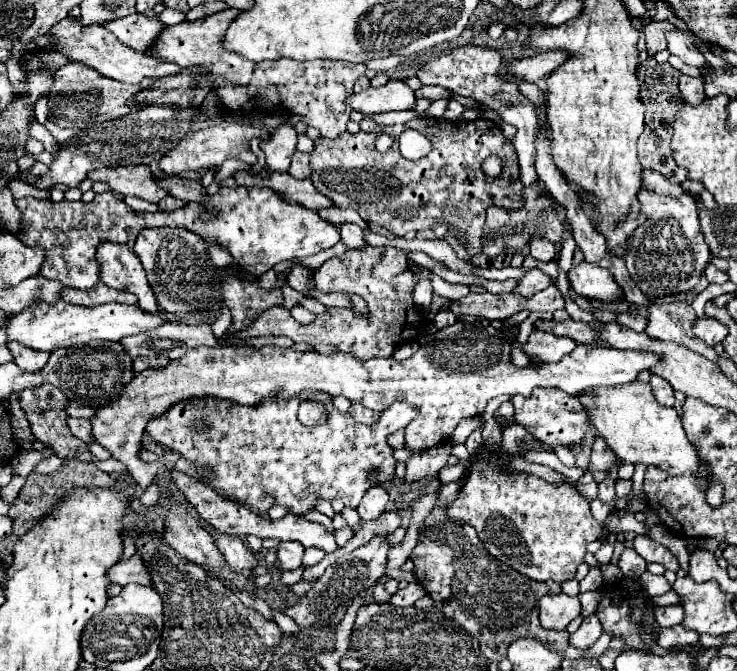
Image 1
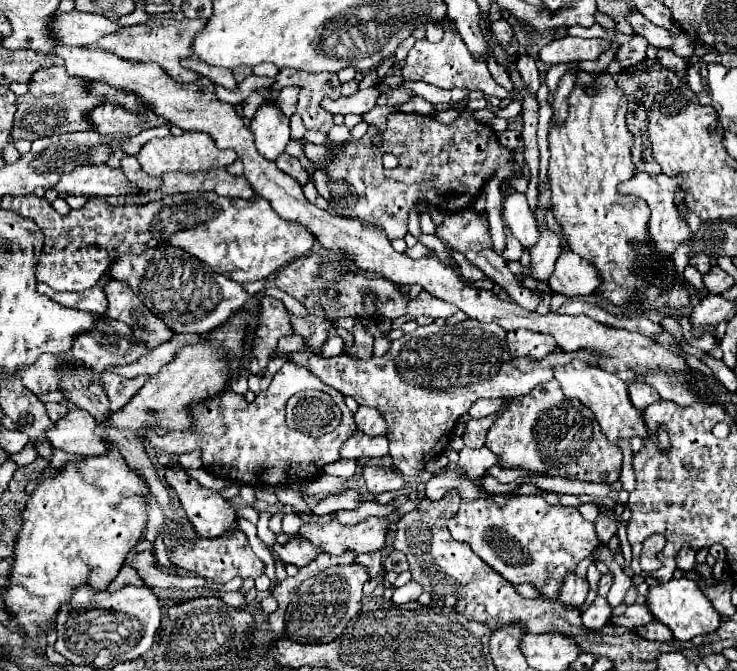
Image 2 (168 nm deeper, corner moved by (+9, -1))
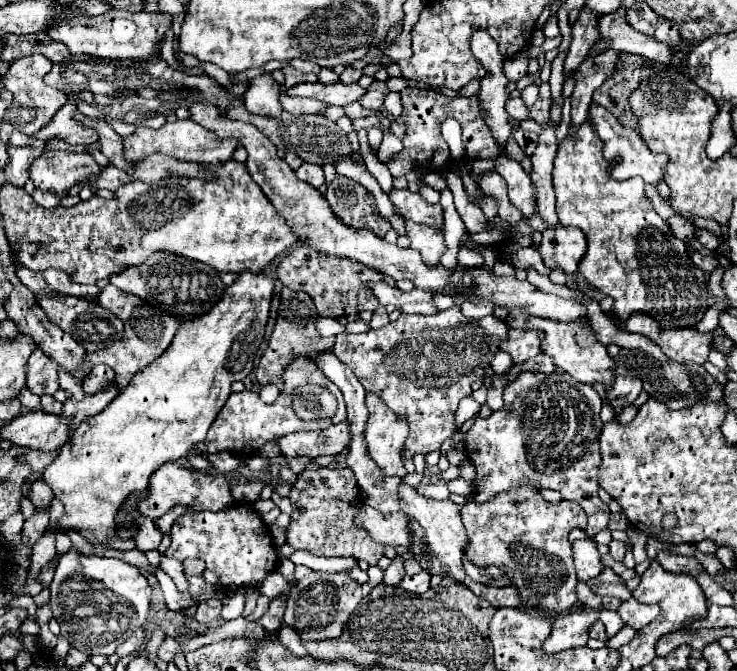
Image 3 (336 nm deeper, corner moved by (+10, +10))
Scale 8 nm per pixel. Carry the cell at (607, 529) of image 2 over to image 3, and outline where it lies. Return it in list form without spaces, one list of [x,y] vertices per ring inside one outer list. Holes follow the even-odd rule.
[[[520,372],[504,390],[504,406],[488,418],[478,418],[466,432],[466,456],[476,466],[474,500],[482,502],[526,480],[562,492],[576,500],[586,516],[588,538],[608,526],[610,509],[598,496],[602,398],[588,384],[578,384],[566,372]]]

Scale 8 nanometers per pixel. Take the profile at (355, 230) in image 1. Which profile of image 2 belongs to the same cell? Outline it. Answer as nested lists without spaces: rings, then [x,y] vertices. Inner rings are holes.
[[[309,177],[309,181],[303,185],[303,193],[305,193],[305,197],[313,203],[313,205],[317,205],[317,207],[321,207],[323,203],[325,203],[325,199],[315,191],[315,185],[313,185],[313,179]]]

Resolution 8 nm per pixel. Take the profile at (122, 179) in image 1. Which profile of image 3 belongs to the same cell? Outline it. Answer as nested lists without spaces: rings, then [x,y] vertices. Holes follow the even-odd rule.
[[[50,150],[34,162],[30,178],[40,190],[66,192],[76,184],[88,184],[92,176],[100,176],[100,166],[92,154],[72,154],[62,150]]]

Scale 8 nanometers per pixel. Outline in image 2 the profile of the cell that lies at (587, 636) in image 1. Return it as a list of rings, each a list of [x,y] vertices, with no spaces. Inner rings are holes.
[[[597,597],[587,611],[583,611],[583,621],[587,627],[601,627],[609,621],[613,607],[607,603],[605,597]]]

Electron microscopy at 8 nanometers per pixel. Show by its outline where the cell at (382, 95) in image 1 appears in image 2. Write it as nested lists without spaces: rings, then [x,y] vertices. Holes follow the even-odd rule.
[[[371,87],[371,89],[359,89],[355,95],[349,97],[339,97],[339,99],[323,99],[321,107],[333,115],[347,115],[347,113],[355,113],[355,115],[363,115],[367,111],[371,111],[375,107],[375,101],[381,93]]]

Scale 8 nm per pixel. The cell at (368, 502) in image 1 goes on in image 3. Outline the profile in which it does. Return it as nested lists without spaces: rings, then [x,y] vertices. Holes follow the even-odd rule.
[[[366,394],[366,406],[370,412],[364,428],[368,456],[384,472],[384,476],[406,476],[406,468],[400,458],[404,440],[408,436],[406,424],[398,422],[394,412],[382,404],[378,396]]]

